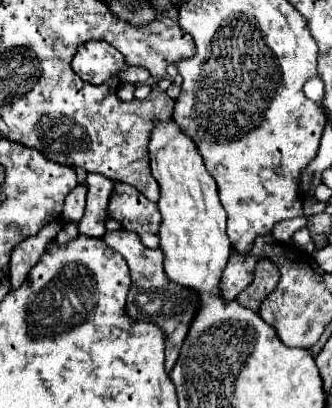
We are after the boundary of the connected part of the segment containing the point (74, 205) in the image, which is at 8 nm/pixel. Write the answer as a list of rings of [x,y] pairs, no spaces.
[[[78,184],[76,190],[72,190],[64,200],[64,222],[80,222],[86,208],[86,186]]]

